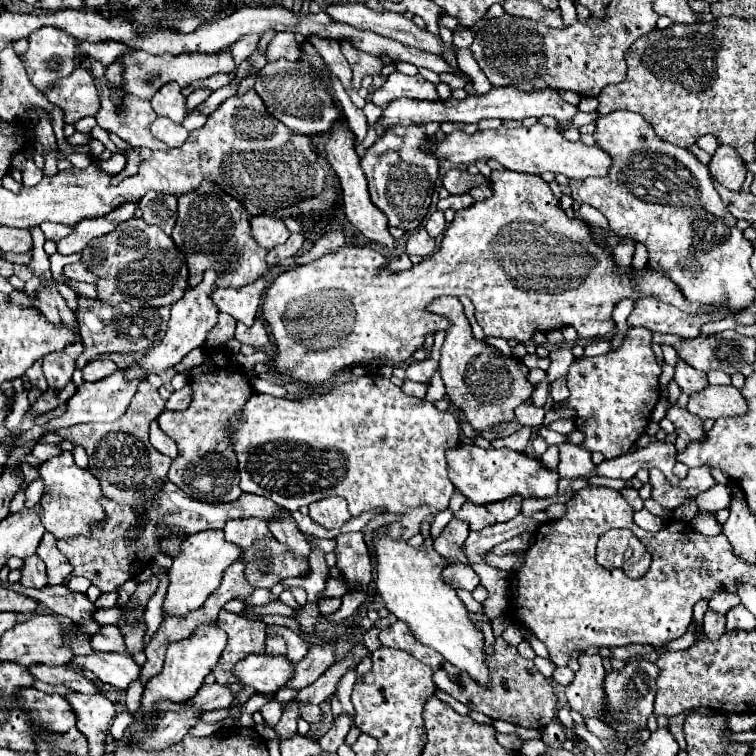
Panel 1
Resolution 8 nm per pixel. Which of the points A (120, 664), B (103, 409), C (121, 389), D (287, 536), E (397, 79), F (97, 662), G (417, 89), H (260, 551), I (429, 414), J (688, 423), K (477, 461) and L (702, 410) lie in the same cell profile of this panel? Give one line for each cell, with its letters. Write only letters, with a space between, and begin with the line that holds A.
A F
B C
D
E G
H
I
J
K
L

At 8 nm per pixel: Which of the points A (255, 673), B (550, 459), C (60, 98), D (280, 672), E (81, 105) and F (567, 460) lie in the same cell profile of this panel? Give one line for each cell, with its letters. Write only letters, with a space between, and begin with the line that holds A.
A D
B
C E
F

